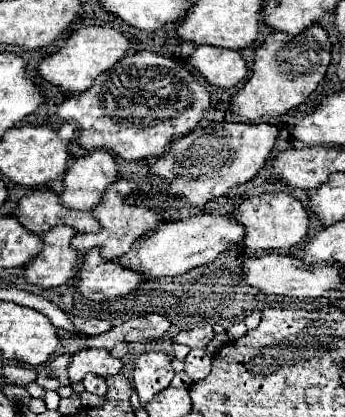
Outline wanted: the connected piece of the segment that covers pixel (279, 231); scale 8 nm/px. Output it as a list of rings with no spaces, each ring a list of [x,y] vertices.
[[[263,193],[249,197],[233,213],[233,217],[245,225],[245,247],[251,249],[291,249],[303,245],[311,231],[307,209],[291,193]]]

